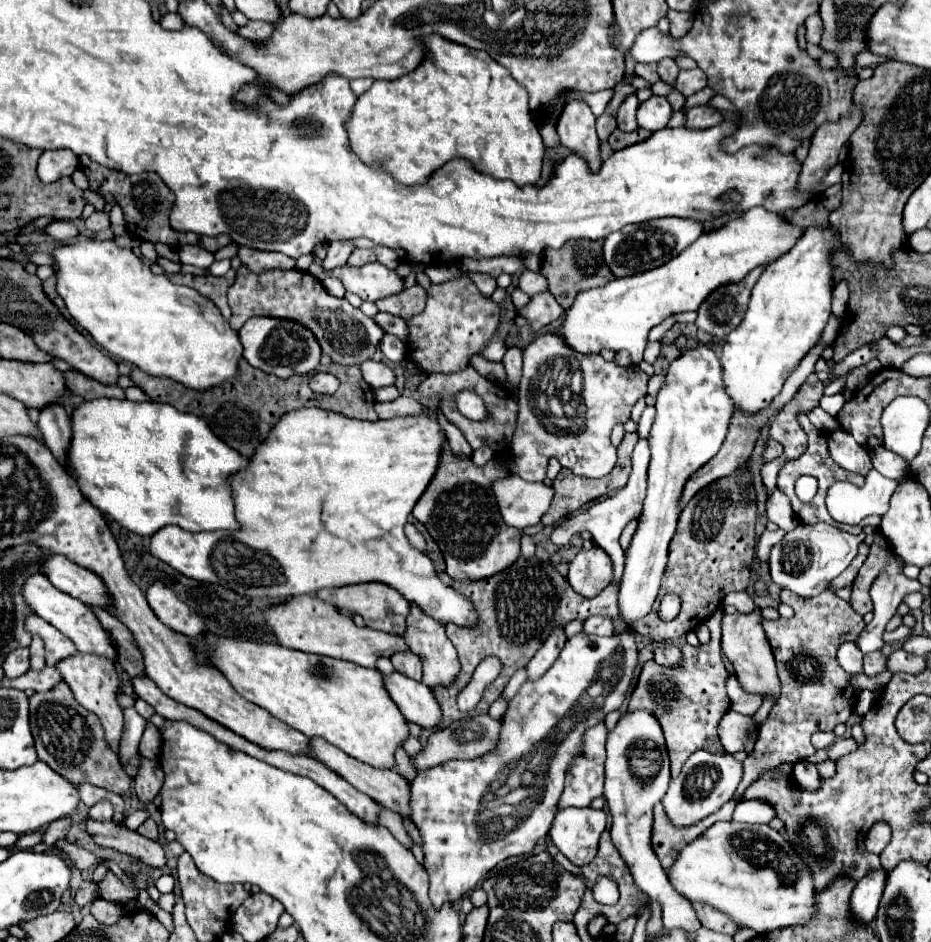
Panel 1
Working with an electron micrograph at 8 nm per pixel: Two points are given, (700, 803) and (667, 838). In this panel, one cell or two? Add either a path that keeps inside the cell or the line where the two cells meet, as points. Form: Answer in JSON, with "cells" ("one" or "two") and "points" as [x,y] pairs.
{"cells":"two","points":[[669,821],[669,825],[672,825],[675,829],[687,829],[687,827],[695,826],[698,822],[704,821],[704,818],[718,812]]}

